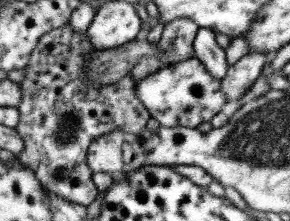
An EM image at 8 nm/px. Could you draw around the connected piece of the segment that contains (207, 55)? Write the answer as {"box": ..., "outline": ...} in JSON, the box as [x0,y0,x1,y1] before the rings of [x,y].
{"box":[193,28,229,79],"outline":[[[200,28],[193,42],[193,55],[199,59],[206,71],[214,79],[222,79],[229,66],[226,64],[225,52],[216,42],[216,34],[207,28]]]}

